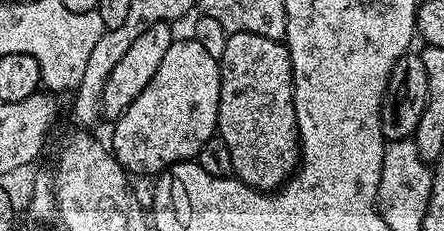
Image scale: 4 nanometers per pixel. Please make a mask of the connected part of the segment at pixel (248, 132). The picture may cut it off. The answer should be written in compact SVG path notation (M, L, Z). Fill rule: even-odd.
M230 33L226 37L220 66L222 76L217 134L222 136L224 145L228 145L228 153L232 156L233 178L256 188L259 193L277 192L295 174L300 162L290 51L285 42L260 37L256 33Z

